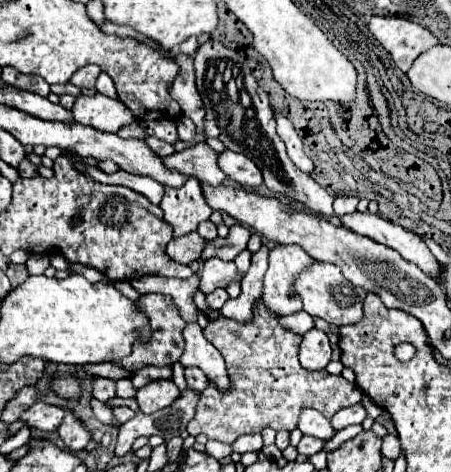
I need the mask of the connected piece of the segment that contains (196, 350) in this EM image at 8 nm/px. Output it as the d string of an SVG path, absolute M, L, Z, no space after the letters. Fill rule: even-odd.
M189 322L183 330L183 338L185 338L185 352L179 358L179 362L185 368L187 366L201 368L207 374L207 378L219 386L219 390L227 390L229 378L225 370L225 360L221 352L203 338L201 326L197 322Z

